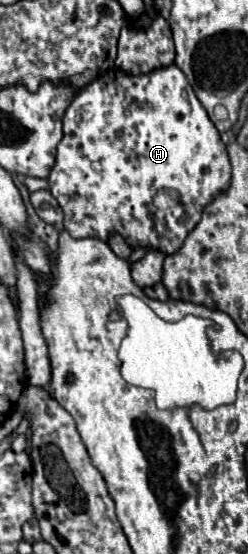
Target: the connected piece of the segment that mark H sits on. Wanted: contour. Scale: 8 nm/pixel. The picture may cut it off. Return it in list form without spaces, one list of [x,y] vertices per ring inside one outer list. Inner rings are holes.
[[[167,65],[167,67],[161,67],[161,69],[145,73],[145,75],[129,75],[121,69],[113,69],[113,71],[107,71],[105,75],[101,75],[99,79],[95,79],[93,83],[89,83],[71,101],[71,105],[67,107],[67,111],[63,115],[63,139],[57,147],[57,159],[55,159],[55,165],[53,165],[47,181],[49,181],[51,195],[59,201],[59,205],[65,213],[63,225],[73,237],[77,237],[77,239],[97,237],[97,239],[107,241],[107,235],[111,231],[117,231],[125,237],[125,241],[129,245],[145,245],[145,247],[159,249],[159,251],[171,255],[173,251],[177,251],[177,247],[181,247],[181,243],[185,241],[185,235],[199,223],[203,207],[229,187],[229,175],[231,175],[231,164],[227,151],[225,151],[225,145],[221,143],[219,131],[213,127],[211,119],[207,117],[207,111],[201,107],[199,99],[195,97],[185,73],[177,65]]]

